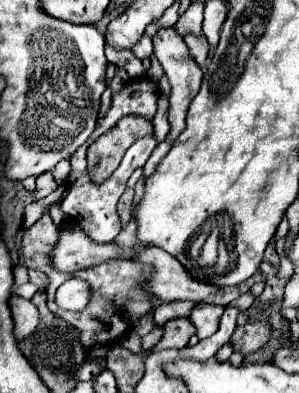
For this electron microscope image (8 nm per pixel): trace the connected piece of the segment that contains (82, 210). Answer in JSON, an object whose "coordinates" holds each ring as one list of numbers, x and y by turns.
{"coordinates":[[153,135,149,137,143,137,139,141,135,141,127,153,125,153,125,159,121,161,121,165,117,167,117,171,101,185,95,185,91,179,89,179,89,173,87,173,87,167,85,167,85,149,79,149,75,151,75,155,71,157,71,173,69,173,69,179,67,179,67,197,61,201,61,209,67,217,75,219,79,223,79,227,89,235,93,237,95,241,99,243,109,243,113,241,119,231,121,231,121,219,119,219,119,213,117,213,117,201,119,197,123,195,125,187,127,187,127,179,131,177,131,173,137,169,137,167,143,167,151,155,151,151,155,149,157,141,153,139]]}

